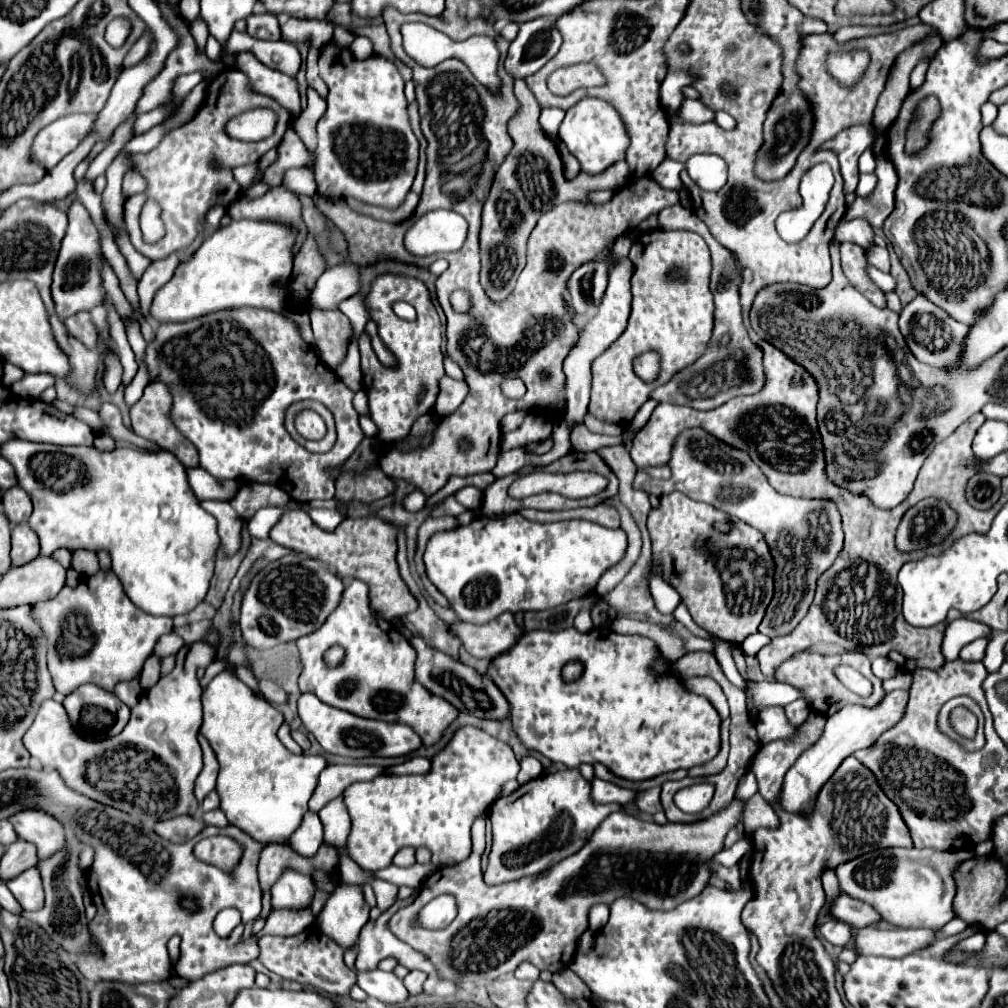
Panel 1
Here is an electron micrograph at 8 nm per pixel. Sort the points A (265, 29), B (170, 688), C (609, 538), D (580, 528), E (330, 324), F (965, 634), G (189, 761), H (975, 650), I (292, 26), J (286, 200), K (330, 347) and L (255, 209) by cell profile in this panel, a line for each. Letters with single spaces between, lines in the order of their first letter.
A
B G
C D
E K
F
H
I
J L

